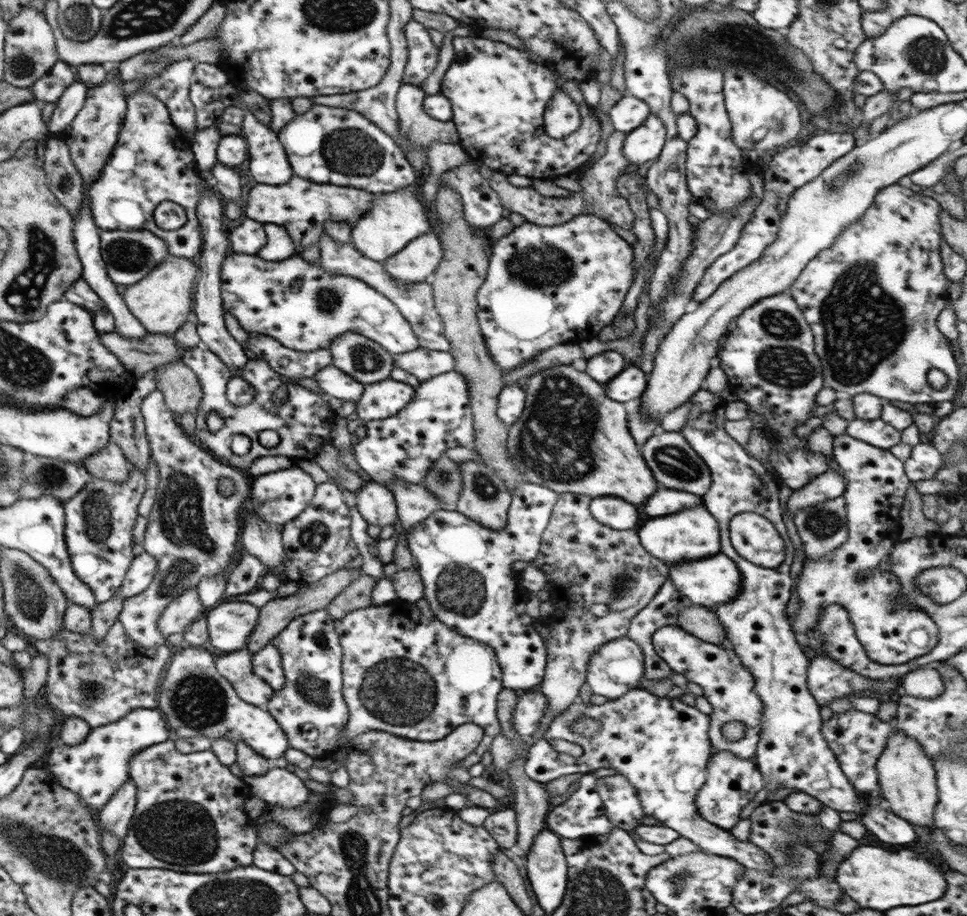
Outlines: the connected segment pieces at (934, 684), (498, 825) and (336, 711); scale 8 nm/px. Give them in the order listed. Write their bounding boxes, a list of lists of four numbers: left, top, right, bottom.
[[900,665,944,698],[485,808,517,852],[265,609,349,758]]

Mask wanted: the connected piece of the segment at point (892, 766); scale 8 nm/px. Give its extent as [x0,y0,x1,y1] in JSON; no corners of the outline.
[876,728,938,830]

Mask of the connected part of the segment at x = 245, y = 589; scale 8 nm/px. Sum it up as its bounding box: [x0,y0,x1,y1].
[225,549,268,596]

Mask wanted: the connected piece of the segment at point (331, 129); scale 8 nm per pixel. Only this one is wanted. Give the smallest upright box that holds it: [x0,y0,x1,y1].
[277,104,416,194]

